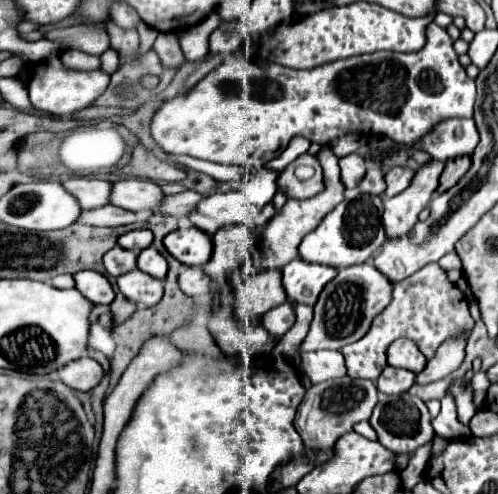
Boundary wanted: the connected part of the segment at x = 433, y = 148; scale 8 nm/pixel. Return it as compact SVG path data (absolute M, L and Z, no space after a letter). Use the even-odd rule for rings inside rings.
M446 120L440 124L436 132L424 144L416 144L412 148L426 150L436 160L452 160L456 156L470 156L478 144L478 132L474 120Z

